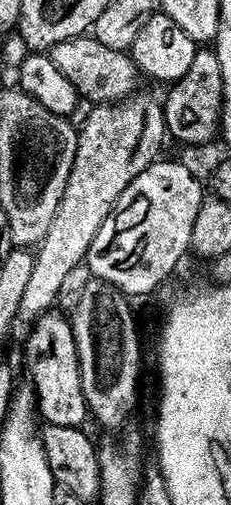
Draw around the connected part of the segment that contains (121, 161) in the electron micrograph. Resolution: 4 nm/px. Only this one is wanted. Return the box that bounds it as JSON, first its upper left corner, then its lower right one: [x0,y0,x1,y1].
[19,103,167,321]

